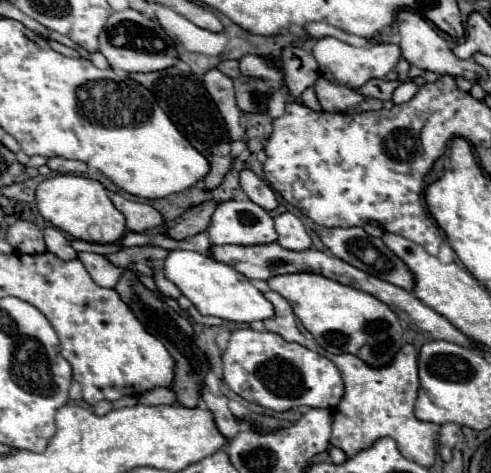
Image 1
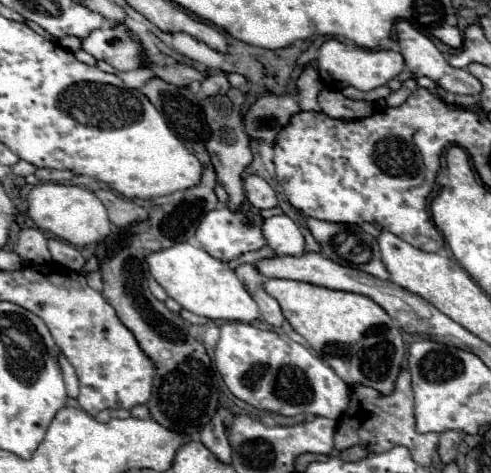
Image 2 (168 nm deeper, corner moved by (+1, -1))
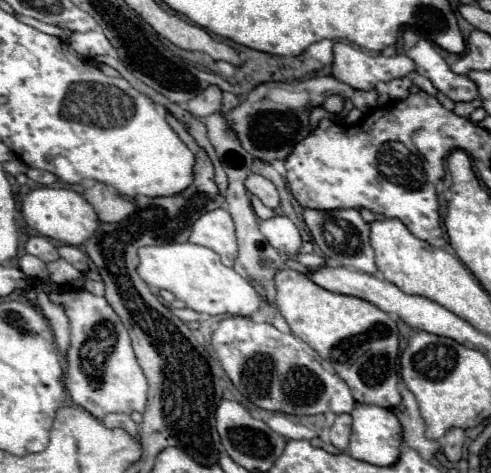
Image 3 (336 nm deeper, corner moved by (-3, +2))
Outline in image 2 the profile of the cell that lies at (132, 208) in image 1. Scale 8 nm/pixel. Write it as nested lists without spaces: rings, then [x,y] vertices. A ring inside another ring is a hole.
[[[98,189],[98,191],[94,191],[94,195],[104,203],[108,217],[110,217],[110,223],[116,227],[126,227],[134,221],[144,221],[148,217],[140,205],[136,205],[134,201],[128,201],[112,191]]]

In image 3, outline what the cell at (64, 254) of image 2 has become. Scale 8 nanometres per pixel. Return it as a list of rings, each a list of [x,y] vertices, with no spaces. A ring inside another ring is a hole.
[[[62,244],[62,246],[58,246],[58,252],[60,252],[60,256],[66,260],[66,262],[70,262],[74,268],[78,268],[78,270],[88,270],[88,256],[86,256],[86,252],[84,250],[80,250],[78,246],[70,246],[70,244]]]

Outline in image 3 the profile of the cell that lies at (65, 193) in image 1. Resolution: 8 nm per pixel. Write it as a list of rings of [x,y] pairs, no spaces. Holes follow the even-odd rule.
[[[42,186],[32,190],[22,202],[22,214],[30,228],[34,228],[38,234],[52,238],[60,244],[78,246],[100,228],[100,220],[92,204],[84,196],[80,196],[76,190],[70,190],[70,188]]]

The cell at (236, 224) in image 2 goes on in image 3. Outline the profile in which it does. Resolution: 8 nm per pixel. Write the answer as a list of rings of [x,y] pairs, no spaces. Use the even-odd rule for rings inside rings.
[[[216,208],[212,212],[206,212],[196,220],[192,226],[190,242],[212,248],[220,254],[222,262],[232,266],[238,256],[238,242],[234,236],[234,222],[228,210]]]

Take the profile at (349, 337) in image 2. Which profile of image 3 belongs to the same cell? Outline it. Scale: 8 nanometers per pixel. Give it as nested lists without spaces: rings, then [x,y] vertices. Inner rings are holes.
[[[280,270],[274,282],[276,306],[290,324],[292,334],[332,362],[338,376],[352,388],[356,402],[384,408],[400,404],[396,370],[398,326],[384,310],[356,296],[328,292],[296,270]]]

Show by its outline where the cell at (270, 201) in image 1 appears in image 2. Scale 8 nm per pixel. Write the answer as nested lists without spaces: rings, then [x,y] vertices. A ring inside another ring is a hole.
[[[248,175],[244,179],[244,191],[248,201],[256,207],[256,209],[272,209],[278,205],[276,193],[274,189],[258,175]]]

